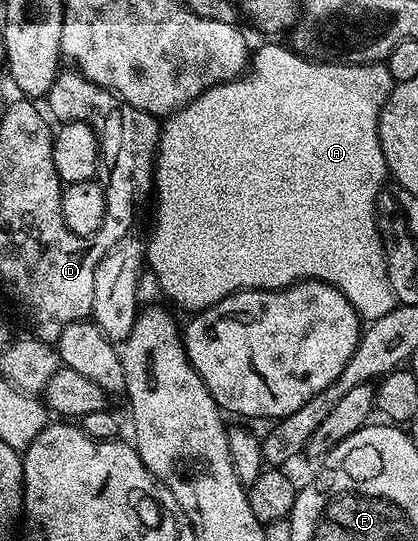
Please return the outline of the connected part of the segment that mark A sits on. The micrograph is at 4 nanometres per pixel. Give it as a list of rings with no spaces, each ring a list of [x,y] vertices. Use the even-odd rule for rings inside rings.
[[[269,40],[266,46],[261,46],[252,51],[251,65],[248,70],[236,78],[234,82],[224,82],[215,88],[211,88],[207,92],[203,92],[195,100],[191,100],[182,108],[176,110],[173,114],[168,115],[164,119],[161,127],[161,143],[157,145],[157,156],[155,159],[155,194],[157,190],[157,219],[153,222],[153,235],[147,238],[147,266],[153,270],[159,278],[159,288],[162,295],[167,299],[170,298],[177,306],[182,306],[188,312],[200,312],[209,309],[210,306],[219,305],[227,296],[234,294],[236,290],[284,290],[286,286],[294,286],[296,282],[302,280],[312,280],[314,282],[326,282],[335,288],[339,288],[339,292],[343,292],[343,296],[347,296],[347,300],[355,308],[357,317],[366,323],[379,320],[379,316],[387,316],[387,312],[391,312],[394,306],[398,305],[397,297],[393,294],[391,288],[391,280],[387,272],[387,264],[385,262],[385,249],[381,243],[381,229],[377,227],[377,219],[379,217],[379,202],[377,206],[377,193],[381,190],[381,185],[387,181],[387,169],[383,156],[383,148],[380,147],[380,136],[377,126],[380,124],[380,112],[384,108],[385,102],[389,98],[394,88],[393,77],[389,71],[388,65],[378,64],[376,62],[366,62],[364,64],[346,64],[343,62],[318,62],[314,59],[307,58],[303,54],[298,54],[296,50],[288,45],[280,46],[280,41]],[[249,86],[249,110],[245,107],[245,89]],[[249,130],[249,142],[189,142],[193,138],[193,134],[245,134]]]

